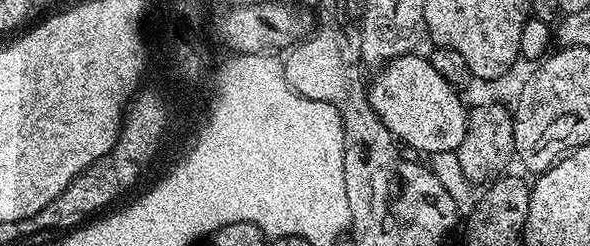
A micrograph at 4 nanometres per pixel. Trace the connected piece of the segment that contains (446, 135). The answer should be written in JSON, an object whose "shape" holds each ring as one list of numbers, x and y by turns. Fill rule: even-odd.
{"shape":[[421,53,390,59,378,71,381,72,374,77,373,84,371,81,367,87,369,103,394,140,433,155,456,152,467,133,469,120,467,106,457,96,460,95,458,88,447,85]]}

